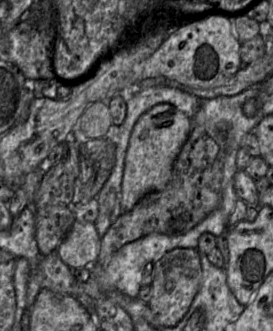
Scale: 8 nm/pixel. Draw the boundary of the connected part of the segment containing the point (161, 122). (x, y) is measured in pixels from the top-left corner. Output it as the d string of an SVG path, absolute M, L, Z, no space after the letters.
M168 103L157 104L139 117L132 129L125 156L122 213L133 209L146 194L165 189L171 180L175 160L192 129L192 119Z

